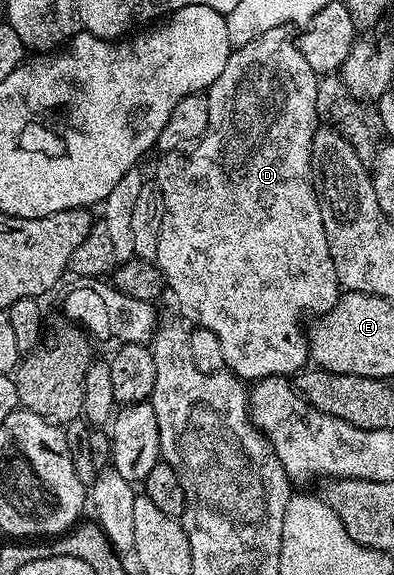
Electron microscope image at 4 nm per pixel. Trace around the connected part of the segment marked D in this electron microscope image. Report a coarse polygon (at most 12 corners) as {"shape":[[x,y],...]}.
{"shape":[[289,27],[160,156],[155,260],[242,381],[339,298]]}

